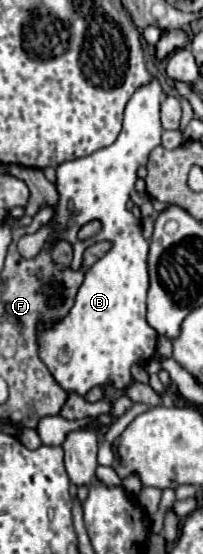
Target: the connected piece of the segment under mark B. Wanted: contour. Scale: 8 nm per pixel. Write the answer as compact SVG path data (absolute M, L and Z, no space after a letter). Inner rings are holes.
M146 60L147 68L154 78L150 83L138 87L126 103L124 123L118 139L110 147L98 149L88 157L66 161L56 167L58 205L54 207L50 227L54 241L66 239L74 249L70 269L80 269L82 253L86 247L98 241L112 241L114 245L88 269L68 315L54 323L38 323L36 327L40 359L46 363L56 383L62 389L70 389L82 395L96 385L114 385L116 389L128 387L132 381L130 367L134 363L146 365L156 353L158 335L146 323L148 243L142 237L140 219L136 219L126 209L130 191L136 183L138 167L146 165L150 151L160 145L158 127L162 127L162 89L155 78L158 72L155 61ZM92 219L102 223L102 231L88 241L80 241L76 237L78 229Z

